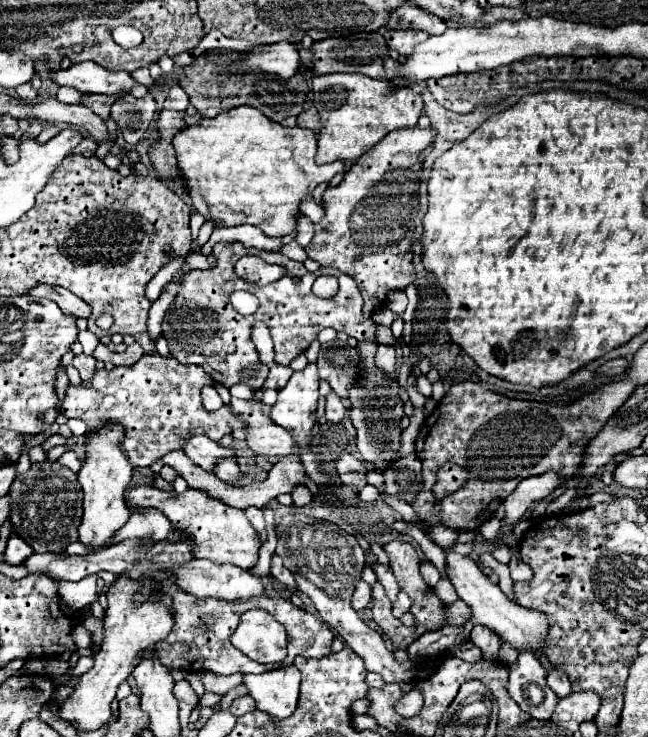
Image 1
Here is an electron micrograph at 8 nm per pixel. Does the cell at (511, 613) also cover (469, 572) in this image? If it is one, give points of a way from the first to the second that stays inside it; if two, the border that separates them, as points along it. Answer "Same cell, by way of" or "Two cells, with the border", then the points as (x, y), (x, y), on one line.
Same cell, by way of (491, 593)

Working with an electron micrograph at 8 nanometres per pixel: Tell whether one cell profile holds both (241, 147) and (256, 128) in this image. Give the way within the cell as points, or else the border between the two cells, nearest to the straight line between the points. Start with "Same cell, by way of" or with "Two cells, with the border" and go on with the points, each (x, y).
Same cell, by way of (246, 138)

